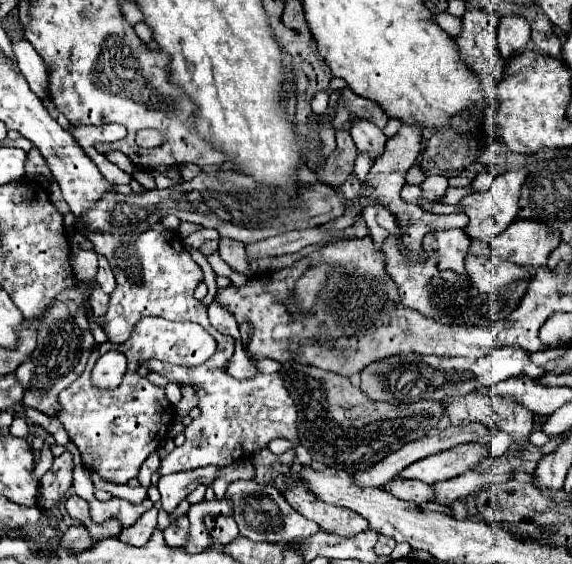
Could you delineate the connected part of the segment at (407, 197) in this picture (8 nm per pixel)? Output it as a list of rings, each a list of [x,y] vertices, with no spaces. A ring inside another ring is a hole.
[[[405,185],[401,189],[401,199],[407,203],[417,203],[421,201],[421,187],[419,185]]]

